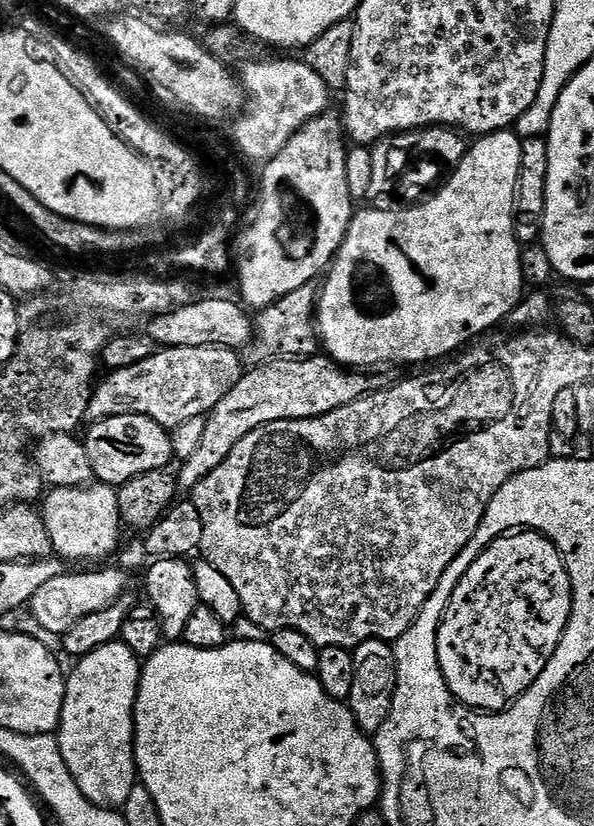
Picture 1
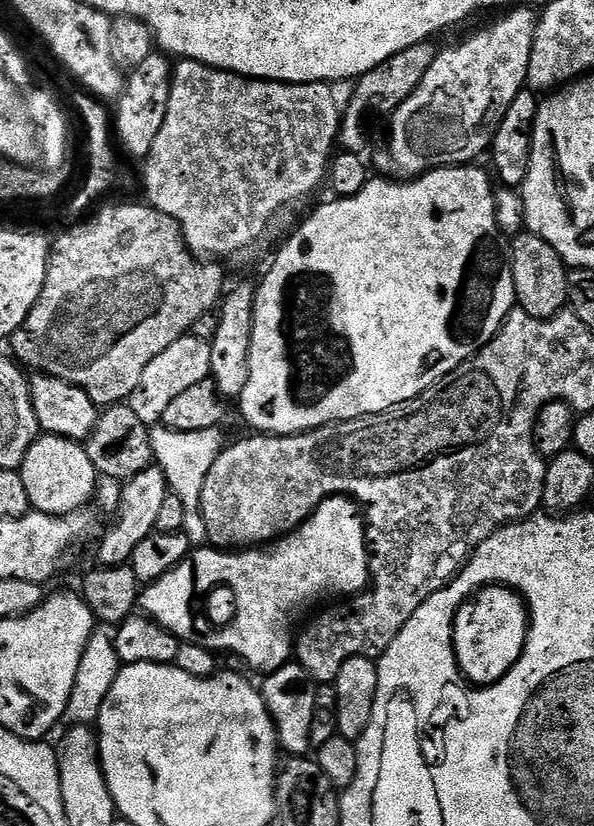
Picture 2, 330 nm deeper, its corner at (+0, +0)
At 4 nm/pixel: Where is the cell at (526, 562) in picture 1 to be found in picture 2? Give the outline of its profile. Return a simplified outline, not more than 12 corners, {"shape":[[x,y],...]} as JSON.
{"shape":[[503,585],[455,616],[452,646],[473,685],[496,684],[528,639],[528,606]]}

